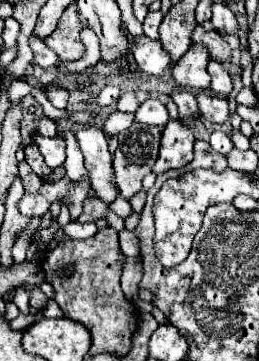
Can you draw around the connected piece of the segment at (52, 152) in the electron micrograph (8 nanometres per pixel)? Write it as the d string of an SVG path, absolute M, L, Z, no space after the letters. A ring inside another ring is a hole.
M37 131L31 133L31 141L37 145L39 153L43 155L45 163L55 169L59 167L63 161L65 161L65 139L61 135L55 135L55 137L45 137L45 135L39 135Z

